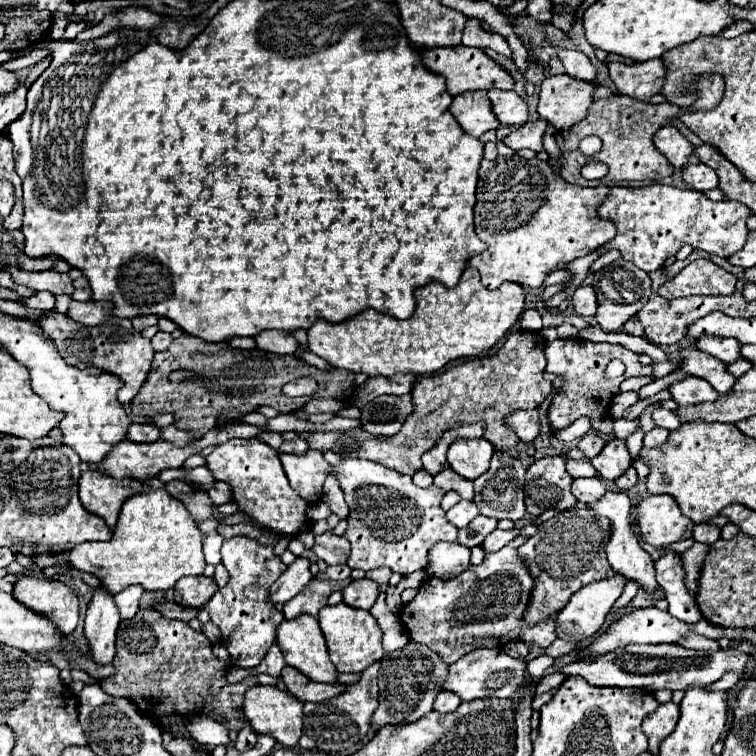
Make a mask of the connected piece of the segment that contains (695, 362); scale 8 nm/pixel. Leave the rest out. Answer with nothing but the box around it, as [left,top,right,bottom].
[678,346,736,394]

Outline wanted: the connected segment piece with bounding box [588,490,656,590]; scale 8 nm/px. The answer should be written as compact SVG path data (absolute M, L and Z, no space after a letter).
M608 490L608 492L604 494L604 498L600 498L600 500L592 502L592 504L588 504L588 508L590 508L596 516L610 520L610 540L608 540L608 544L604 546L606 558L608 558L610 566L612 566L616 572L624 574L626 580L634 580L634 582L638 582L638 584L640 584L642 588L646 588L646 590L656 588L656 580L654 580L654 560L652 560L652 556L640 546L640 540L636 538L636 534L634 534L634 530L632 530L634 522L632 522L632 504L630 504L630 498L628 498L624 492L612 492L612 490Z

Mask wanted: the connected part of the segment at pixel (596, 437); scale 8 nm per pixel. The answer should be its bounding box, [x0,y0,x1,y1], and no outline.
[578,432,606,458]

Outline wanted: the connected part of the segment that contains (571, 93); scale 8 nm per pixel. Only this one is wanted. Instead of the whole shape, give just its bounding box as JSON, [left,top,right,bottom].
[538,74,596,130]

